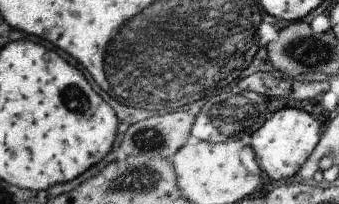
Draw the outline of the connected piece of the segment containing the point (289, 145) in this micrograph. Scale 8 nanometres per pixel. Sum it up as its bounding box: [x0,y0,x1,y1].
[246,106,321,181]

